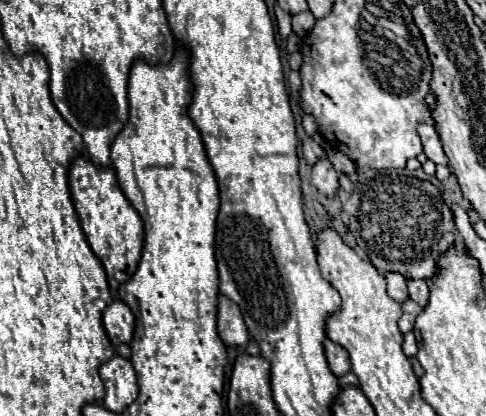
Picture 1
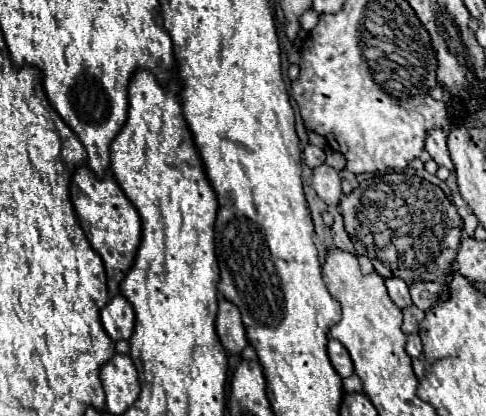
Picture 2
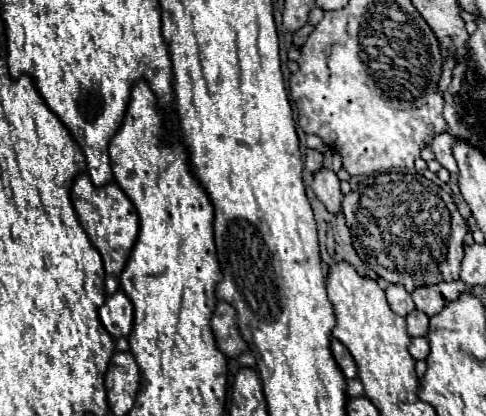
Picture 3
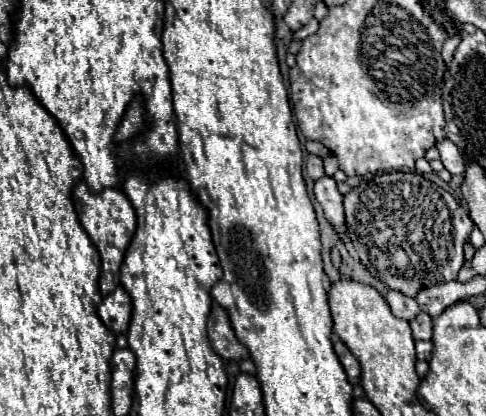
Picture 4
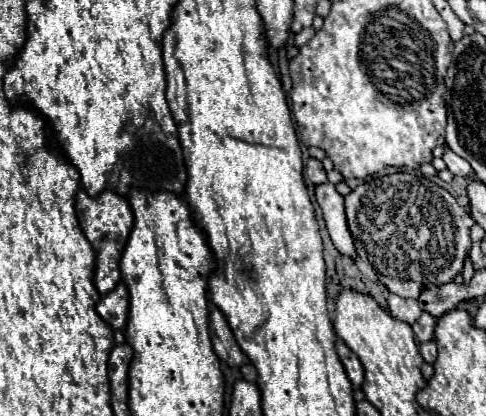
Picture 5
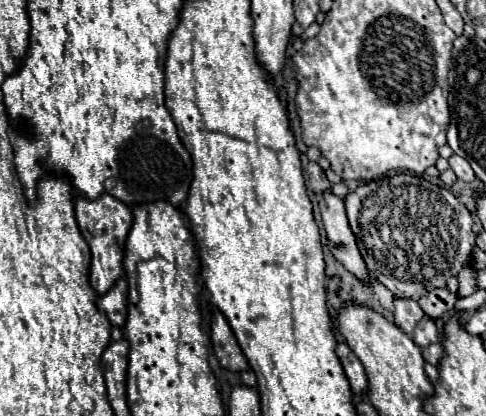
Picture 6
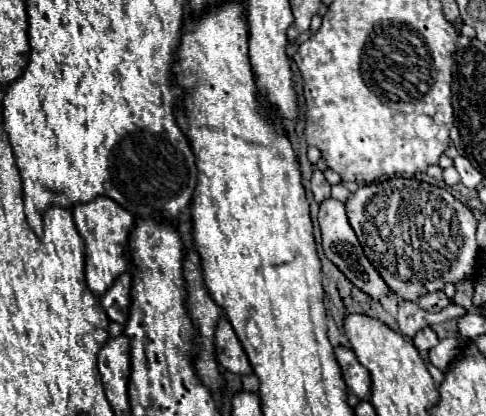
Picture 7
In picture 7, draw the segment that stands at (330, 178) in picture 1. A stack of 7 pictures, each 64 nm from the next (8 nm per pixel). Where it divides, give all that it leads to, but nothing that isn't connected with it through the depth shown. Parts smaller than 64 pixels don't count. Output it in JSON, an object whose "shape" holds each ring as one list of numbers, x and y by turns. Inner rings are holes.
{"shape":[[328,198,320,204,320,214,318,214,318,224,320,224,320,232,322,232,322,248,324,248,324,256,336,264,344,276,356,286,360,288,366,296,370,296,372,300,380,300,382,296,390,296,392,290,388,288,388,284,382,280,382,276,376,272,376,268,370,264,370,260,366,258,356,234,352,232,352,226,348,224,346,218,346,208,342,202]]}

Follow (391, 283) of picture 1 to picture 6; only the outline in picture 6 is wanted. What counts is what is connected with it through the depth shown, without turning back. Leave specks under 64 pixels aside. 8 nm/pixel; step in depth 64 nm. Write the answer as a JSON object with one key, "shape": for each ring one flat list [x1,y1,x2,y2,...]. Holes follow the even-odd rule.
{"shape":[[394,300,394,322,398,328,402,328,406,334,412,334,416,324,424,318,422,308,414,300]]}

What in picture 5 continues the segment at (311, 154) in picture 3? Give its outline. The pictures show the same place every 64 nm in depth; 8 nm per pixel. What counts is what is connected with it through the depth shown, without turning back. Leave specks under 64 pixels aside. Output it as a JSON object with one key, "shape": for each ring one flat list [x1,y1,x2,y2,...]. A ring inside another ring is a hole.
{"shape":[[310,158,308,164,306,164,306,176,310,178,310,182,312,182,314,186,324,184,324,182,326,182,326,172,324,172,324,168,322,168,322,162]]}

